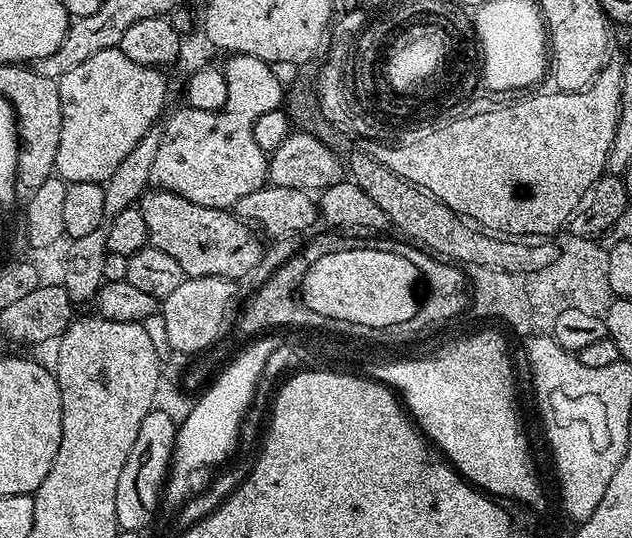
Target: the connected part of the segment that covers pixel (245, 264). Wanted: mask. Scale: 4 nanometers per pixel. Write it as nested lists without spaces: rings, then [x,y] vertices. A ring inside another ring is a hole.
[[[162,189],[148,190],[137,206],[141,217],[145,217],[150,246],[161,249],[161,253],[169,253],[169,257],[181,265],[184,276],[225,277],[239,281],[262,259],[264,240],[252,224],[244,223],[230,210],[197,205]]]

